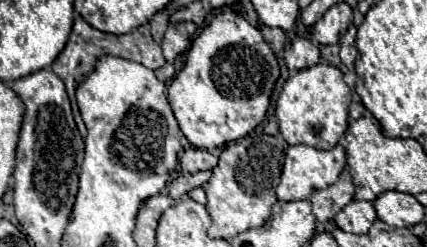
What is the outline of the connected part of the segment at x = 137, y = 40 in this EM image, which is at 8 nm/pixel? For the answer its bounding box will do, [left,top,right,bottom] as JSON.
[52,17,166,85]

